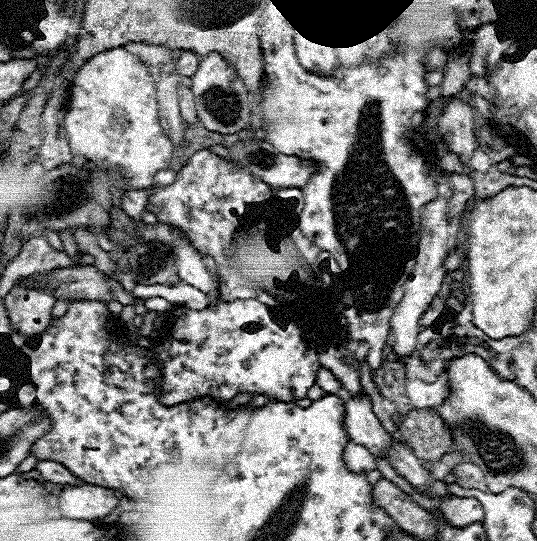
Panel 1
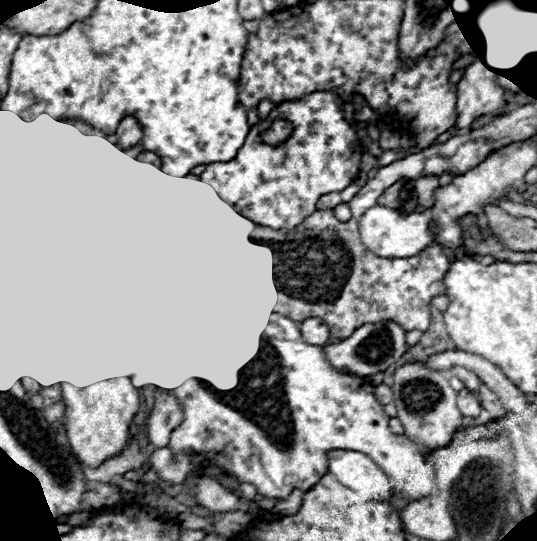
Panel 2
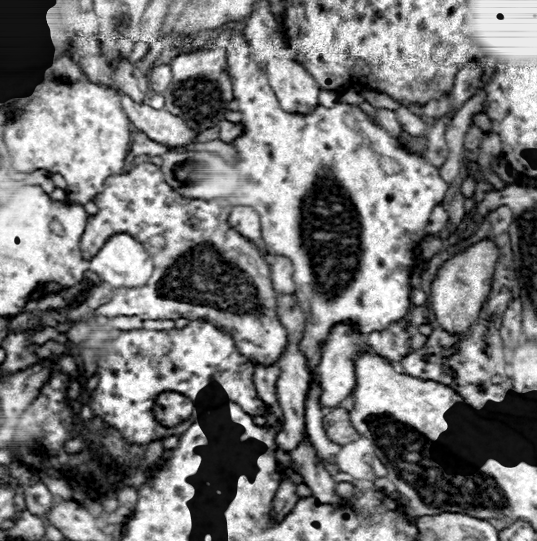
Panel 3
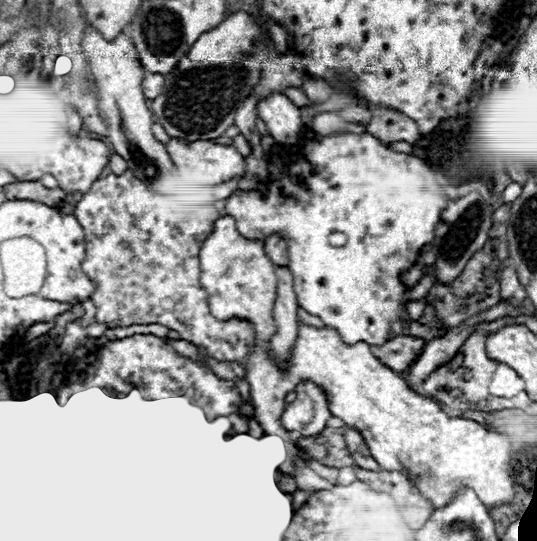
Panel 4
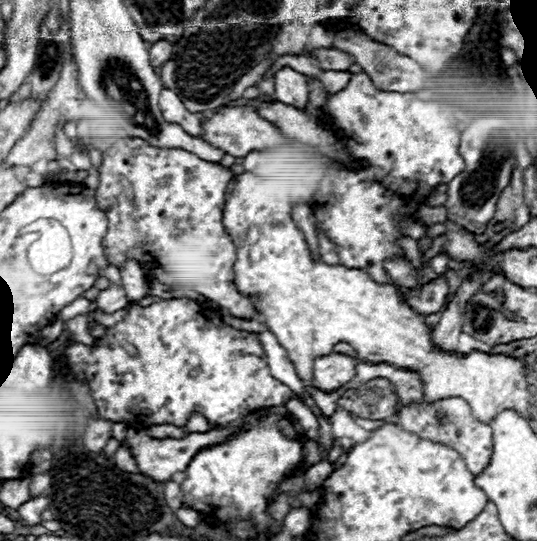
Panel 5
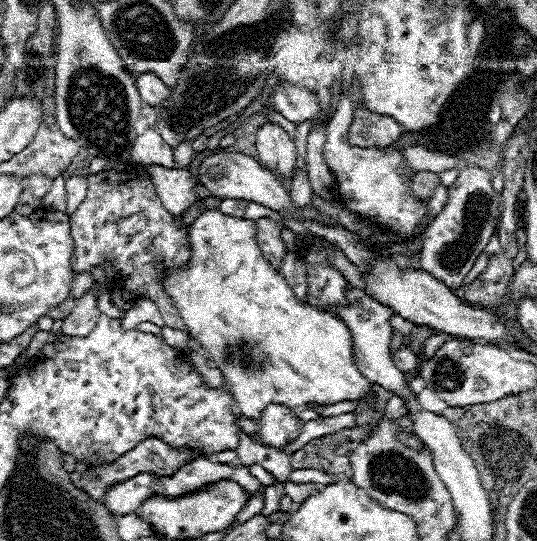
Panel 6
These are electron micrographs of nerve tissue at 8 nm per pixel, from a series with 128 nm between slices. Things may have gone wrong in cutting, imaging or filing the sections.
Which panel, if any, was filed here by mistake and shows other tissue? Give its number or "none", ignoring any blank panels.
none

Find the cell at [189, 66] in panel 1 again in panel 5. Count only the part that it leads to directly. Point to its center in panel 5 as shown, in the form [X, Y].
[161, 51]

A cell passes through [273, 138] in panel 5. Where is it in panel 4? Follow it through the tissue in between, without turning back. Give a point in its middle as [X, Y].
[207, 163]

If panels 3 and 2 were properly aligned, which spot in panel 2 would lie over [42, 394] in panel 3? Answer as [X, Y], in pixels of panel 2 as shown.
[389, 74]

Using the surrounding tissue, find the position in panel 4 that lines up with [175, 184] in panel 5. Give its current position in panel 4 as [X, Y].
[158, 214]

